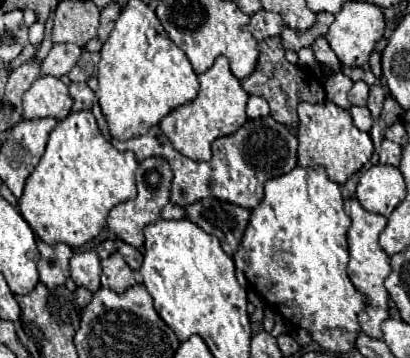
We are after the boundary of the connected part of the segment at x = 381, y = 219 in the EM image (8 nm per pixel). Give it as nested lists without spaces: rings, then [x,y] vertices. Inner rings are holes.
[[[355,198],[345,200],[345,212],[351,218],[351,228],[347,232],[349,242],[349,266],[347,274],[353,282],[353,286],[365,296],[365,310],[359,314],[361,330],[371,338],[381,338],[381,322],[389,318],[389,294],[383,286],[385,278],[391,272],[391,258],[387,252],[379,246],[379,232],[385,228],[387,218],[381,214],[367,212]]]

